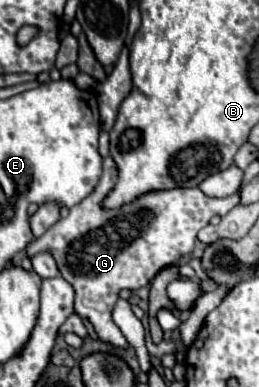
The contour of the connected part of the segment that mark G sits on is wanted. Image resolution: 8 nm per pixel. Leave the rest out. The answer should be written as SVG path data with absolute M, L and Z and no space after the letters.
M107 156L103 158L103 176L97 188L81 204L73 206L67 218L61 218L41 238L33 240L25 248L25 256L33 258L39 252L49 252L55 258L61 276L77 290L75 314L87 318L101 340L125 348L127 340L111 320L111 310L119 300L119 292L125 288L137 290L147 286L159 270L189 256L195 248L197 232L209 224L211 216L223 216L235 208L241 190L227 198L209 198L199 188L155 190L117 210L105 210L101 208L101 202L105 194L113 190L115 182L117 164Z

